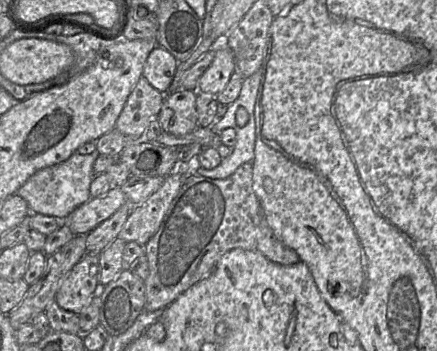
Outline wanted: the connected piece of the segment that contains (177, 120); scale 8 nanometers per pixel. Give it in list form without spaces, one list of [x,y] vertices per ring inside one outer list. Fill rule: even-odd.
[[[176,90],[164,95],[158,120],[162,130],[183,136],[198,127],[195,90]]]

